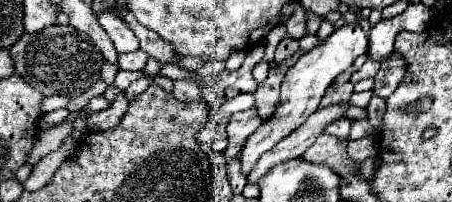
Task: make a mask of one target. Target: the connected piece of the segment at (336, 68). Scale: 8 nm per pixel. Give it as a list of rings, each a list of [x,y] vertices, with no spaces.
[[[358,23],[352,25],[342,25],[336,27],[332,31],[332,35],[328,35],[316,49],[304,53],[296,65],[292,65],[286,71],[286,77],[282,81],[282,89],[280,89],[280,107],[274,113],[274,117],[270,121],[264,121],[256,133],[252,133],[244,145],[242,151],[242,171],[244,175],[252,169],[252,165],[260,159],[260,155],[268,149],[272,149],[280,139],[284,139],[286,135],[290,135],[296,127],[300,127],[316,109],[318,103],[324,95],[324,91],[328,89],[328,85],[334,81],[334,77],[338,77],[342,71],[346,71],[348,67],[352,67],[354,59],[358,55],[364,55],[368,47],[368,37],[366,33],[360,29]]]

